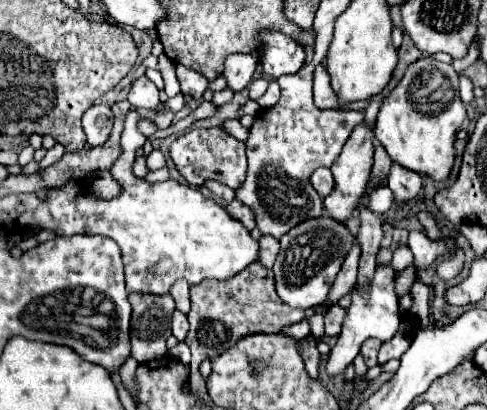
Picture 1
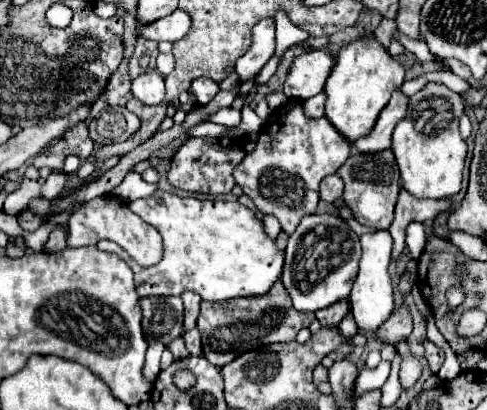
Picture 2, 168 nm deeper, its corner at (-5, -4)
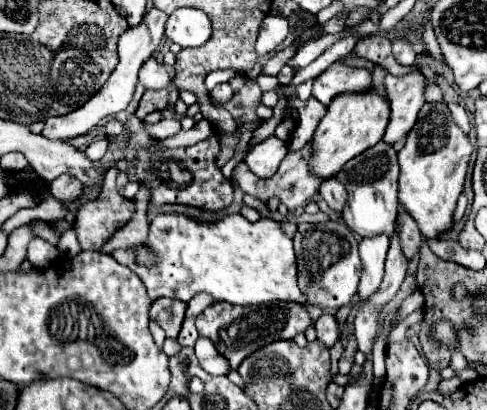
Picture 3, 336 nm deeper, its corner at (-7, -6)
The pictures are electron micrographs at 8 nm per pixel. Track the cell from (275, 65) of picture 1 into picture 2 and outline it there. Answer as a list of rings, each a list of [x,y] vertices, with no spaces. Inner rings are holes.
[[[308,50],[296,56],[286,74],[284,94],[288,98],[298,98],[298,100],[316,96],[324,88],[324,82],[332,66],[334,58],[322,50]]]

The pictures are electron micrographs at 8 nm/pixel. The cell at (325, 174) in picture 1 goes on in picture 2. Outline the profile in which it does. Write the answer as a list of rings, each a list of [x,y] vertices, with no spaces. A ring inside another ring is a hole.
[[[336,174],[326,176],[326,178],[322,180],[322,184],[320,184],[320,198],[322,198],[324,202],[328,202],[328,204],[334,202],[336,198],[340,198],[342,192],[344,192],[344,182],[342,182],[342,178],[336,176]]]

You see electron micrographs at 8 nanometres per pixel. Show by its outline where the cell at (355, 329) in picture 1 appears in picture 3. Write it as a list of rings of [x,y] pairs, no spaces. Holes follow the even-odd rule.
[[[372,236],[362,238],[360,242],[360,260],[362,260],[362,278],[358,286],[358,294],[362,300],[372,296],[382,282],[384,260],[390,246],[388,236]]]

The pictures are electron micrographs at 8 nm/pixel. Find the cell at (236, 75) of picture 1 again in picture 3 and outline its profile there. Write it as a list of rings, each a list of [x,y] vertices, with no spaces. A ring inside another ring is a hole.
[[[266,16],[264,22],[260,24],[260,34],[256,40],[256,52],[258,56],[270,54],[276,50],[278,44],[282,44],[282,40],[288,34],[288,22],[280,16]]]

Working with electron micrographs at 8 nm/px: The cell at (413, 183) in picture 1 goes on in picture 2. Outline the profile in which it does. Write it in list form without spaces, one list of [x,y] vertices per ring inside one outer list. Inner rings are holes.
[[[404,188],[400,190],[398,202],[396,202],[396,212],[394,212],[394,222],[388,228],[388,232],[394,238],[394,250],[392,250],[392,258],[396,260],[400,256],[400,252],[404,250],[404,234],[406,234],[406,226],[412,220],[424,222],[428,218],[436,218],[442,210],[448,210],[450,202],[432,202],[432,200],[418,200],[416,196],[410,196],[410,192],[404,192]]]

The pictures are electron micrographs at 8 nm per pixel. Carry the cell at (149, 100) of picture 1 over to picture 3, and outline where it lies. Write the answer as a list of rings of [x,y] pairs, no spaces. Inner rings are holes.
[[[150,56],[140,70],[140,84],[146,90],[160,90],[166,88],[168,82],[170,82],[170,74],[164,68],[164,64],[160,64],[154,56]]]

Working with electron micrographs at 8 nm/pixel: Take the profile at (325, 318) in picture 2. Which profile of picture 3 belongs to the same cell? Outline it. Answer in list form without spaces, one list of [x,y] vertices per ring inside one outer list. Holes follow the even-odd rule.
[[[320,316],[316,322],[314,322],[314,328],[316,328],[316,336],[320,342],[324,342],[328,348],[332,348],[338,340],[338,324],[334,320],[334,316]]]

